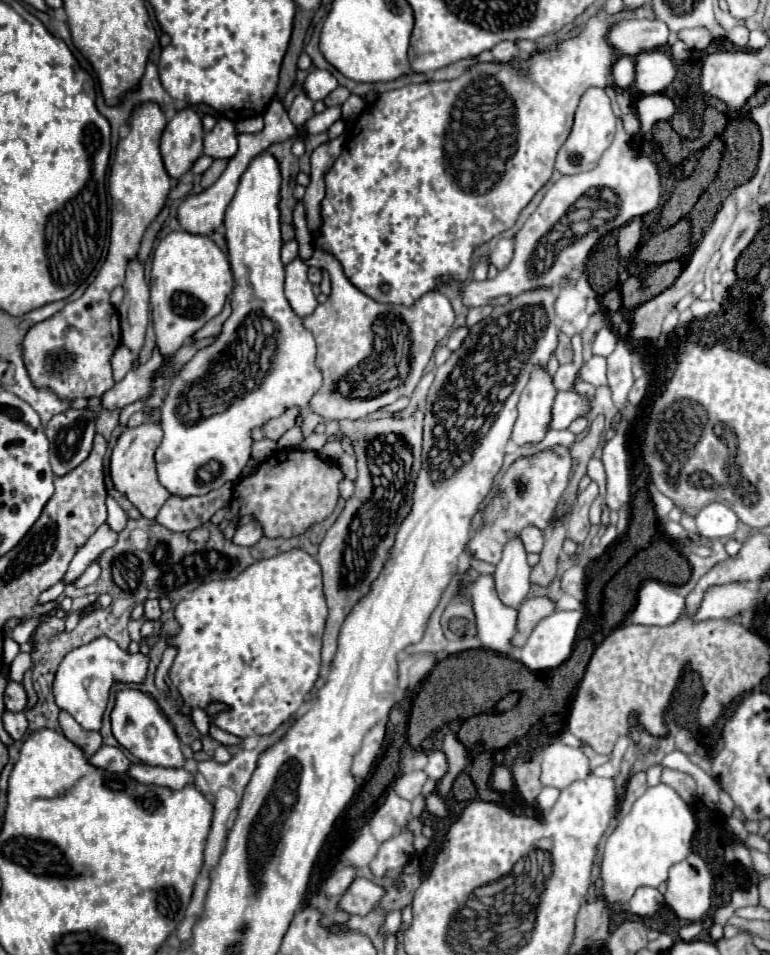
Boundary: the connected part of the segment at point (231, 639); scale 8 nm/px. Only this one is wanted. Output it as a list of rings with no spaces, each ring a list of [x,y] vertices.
[[[292,548],[290,552],[250,564],[250,568],[240,572],[234,580],[200,584],[192,596],[180,600],[174,610],[180,630],[168,636],[168,646],[176,648],[170,680],[184,700],[186,714],[190,714],[192,706],[206,708],[210,702],[224,702],[230,710],[216,714],[214,724],[238,738],[248,738],[274,732],[306,702],[320,672],[320,650],[326,624],[322,570],[308,552]]]

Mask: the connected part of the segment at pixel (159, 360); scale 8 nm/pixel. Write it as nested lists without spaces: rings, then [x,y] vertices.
[[[154,350],[152,358],[146,364],[140,364],[138,368],[130,370],[122,382],[114,384],[114,388],[110,388],[104,396],[102,396],[102,404],[108,410],[114,408],[124,408],[132,402],[138,400],[146,400],[146,396],[150,396],[152,386],[154,386],[154,378],[156,372],[164,366],[164,358],[159,350]]]

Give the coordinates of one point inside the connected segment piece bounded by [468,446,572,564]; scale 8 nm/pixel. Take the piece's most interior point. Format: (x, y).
(529, 491)

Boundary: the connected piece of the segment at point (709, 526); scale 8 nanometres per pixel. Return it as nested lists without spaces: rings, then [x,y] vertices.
[[[714,502],[700,510],[696,516],[696,528],[704,538],[732,538],[738,530],[738,516],[730,506]]]

